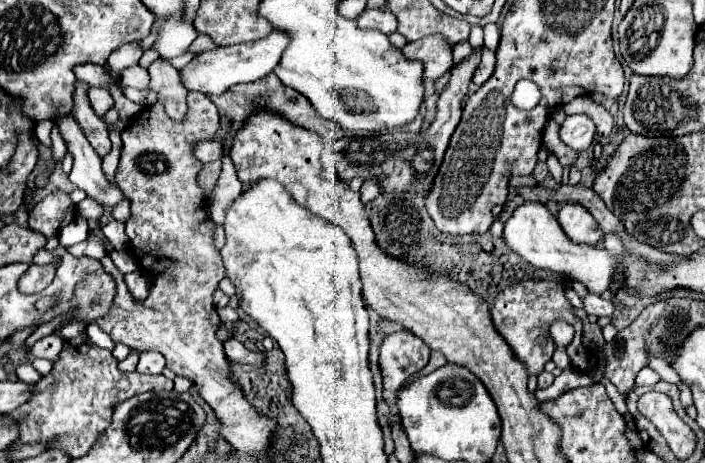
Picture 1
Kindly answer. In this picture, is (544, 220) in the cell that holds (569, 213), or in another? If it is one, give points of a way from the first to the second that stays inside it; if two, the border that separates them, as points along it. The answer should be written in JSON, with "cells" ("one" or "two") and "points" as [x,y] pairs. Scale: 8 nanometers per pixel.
{"cells":"two","points":[[557,217],[558,222],[560,223],[562,230],[564,231],[564,234],[567,234],[568,238],[572,239],[572,242],[595,246]]}

